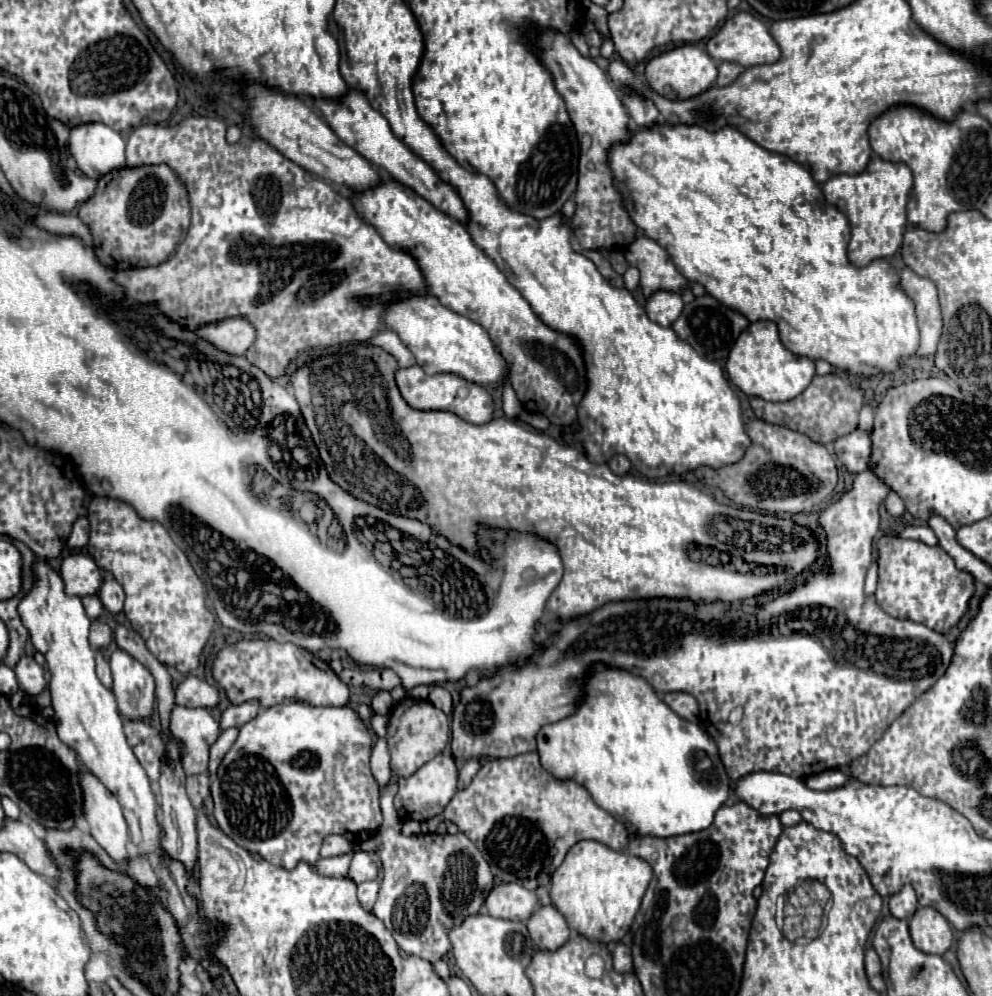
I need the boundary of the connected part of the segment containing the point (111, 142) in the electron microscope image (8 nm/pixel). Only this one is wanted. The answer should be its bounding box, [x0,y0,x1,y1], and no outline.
[69,122,125,179]

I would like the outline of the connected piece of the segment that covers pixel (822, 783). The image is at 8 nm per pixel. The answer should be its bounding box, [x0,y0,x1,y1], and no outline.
[805,770,849,790]

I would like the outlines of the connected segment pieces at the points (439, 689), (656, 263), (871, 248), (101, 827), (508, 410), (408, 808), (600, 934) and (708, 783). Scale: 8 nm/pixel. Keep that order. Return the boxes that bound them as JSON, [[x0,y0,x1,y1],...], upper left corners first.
[[427,686,451,716],[625,236,689,296],[821,158,913,268],[81,770,129,864],[503,382,521,418],[395,754,459,822],[551,840,653,942],[537,664,731,836]]

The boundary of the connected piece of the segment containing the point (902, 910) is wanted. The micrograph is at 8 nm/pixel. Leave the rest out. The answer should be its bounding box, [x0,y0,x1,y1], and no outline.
[889,884,917,920]

